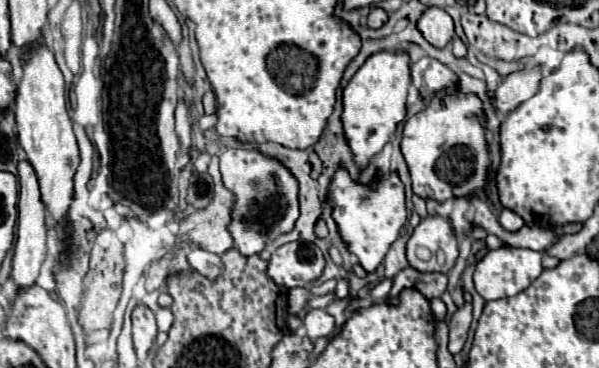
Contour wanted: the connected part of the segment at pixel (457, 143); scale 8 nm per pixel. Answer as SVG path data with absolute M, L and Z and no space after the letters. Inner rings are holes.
M476 95L434 97L424 111L410 117L402 133L402 155L412 177L412 191L422 199L446 201L452 197L482 195L490 155L486 149L486 131L480 123L482 101Z

